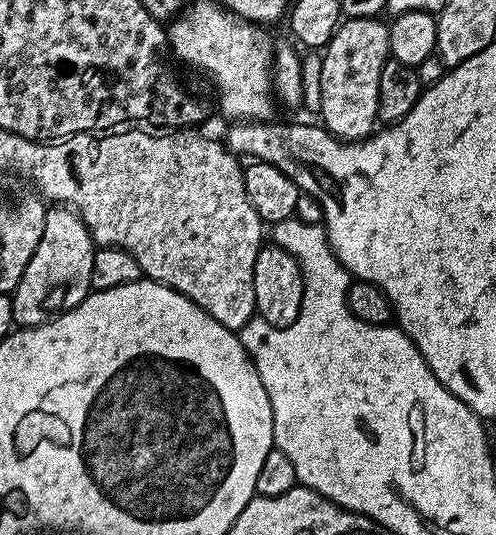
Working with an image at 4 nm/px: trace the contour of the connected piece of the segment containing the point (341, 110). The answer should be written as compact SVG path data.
M350 17L341 20L336 34L322 50L321 59L321 109L318 114L323 128L341 141L358 141L371 137L378 125L378 79L382 67L390 59L388 52L388 25L374 17Z

